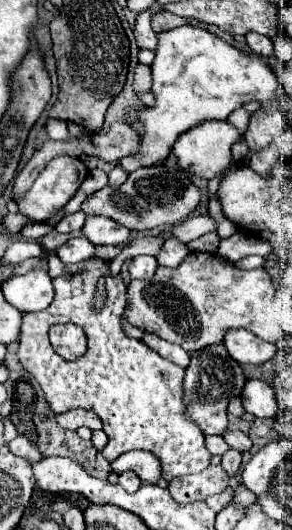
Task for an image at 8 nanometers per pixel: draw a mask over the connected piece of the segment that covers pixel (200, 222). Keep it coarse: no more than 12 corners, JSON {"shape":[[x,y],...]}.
{"shape":[[208,214],[188,217],[172,228],[174,236],[188,244],[216,230]]}

